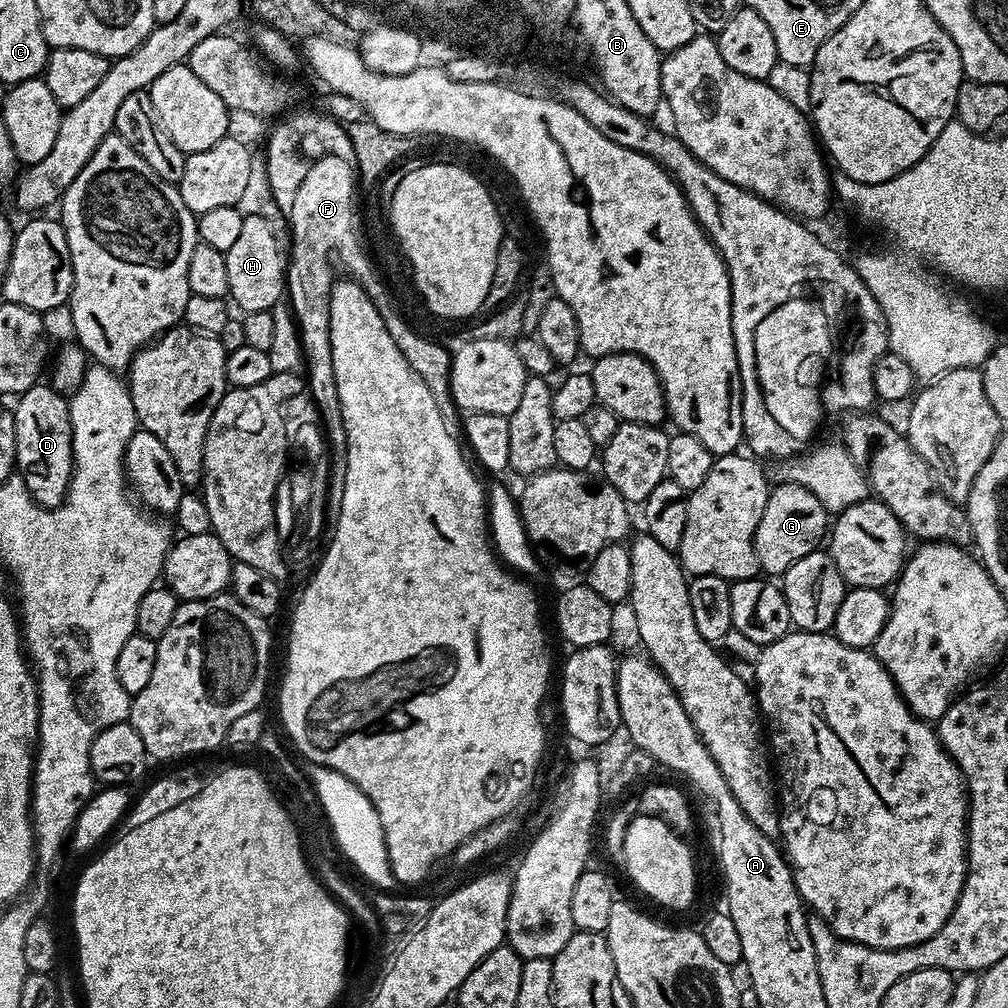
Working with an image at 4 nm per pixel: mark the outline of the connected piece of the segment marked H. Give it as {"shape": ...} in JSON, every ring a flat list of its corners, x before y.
{"shape":[[261,214,245,215,240,236,224,257,228,296,235,307,236,304,240,307,241,313,271,310,281,303,286,292,286,256,277,249,266,218]]}

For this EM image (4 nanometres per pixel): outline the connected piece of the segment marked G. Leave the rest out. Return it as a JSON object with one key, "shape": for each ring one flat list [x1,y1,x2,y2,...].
{"shape":[[780,482,777,488,775,485,769,491,762,522,758,522,758,530,754,534,754,550,759,571,772,578,783,577,784,572,790,570,790,566,794,566,794,562,798,562,798,558,806,558,806,554,817,551,823,545,820,544,823,540,825,543,829,532,830,514,824,509,822,502,818,502,818,498,814,498,814,494,810,494,810,490,806,490,806,486]]}

